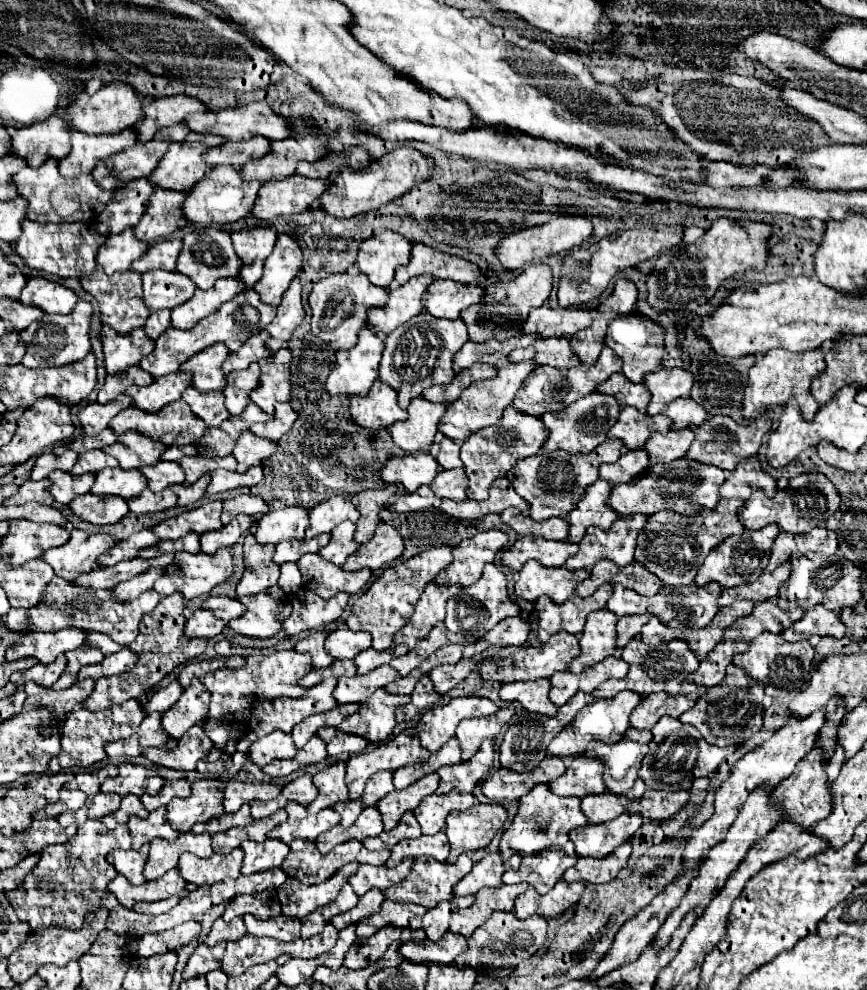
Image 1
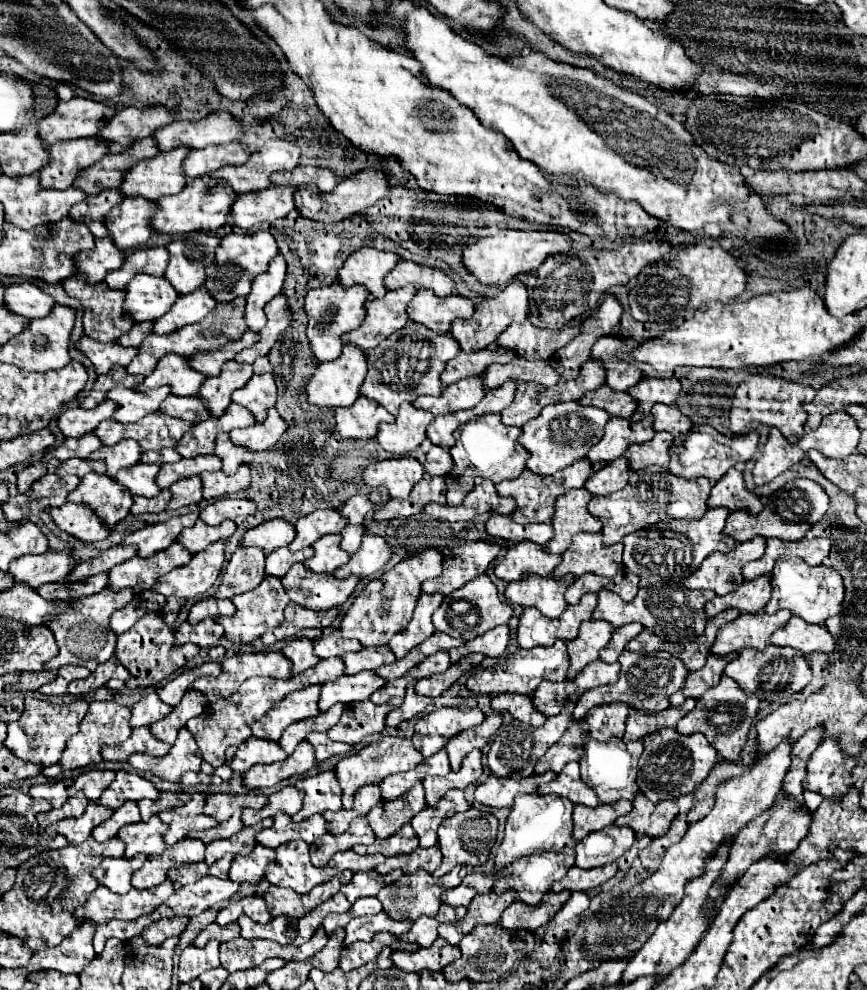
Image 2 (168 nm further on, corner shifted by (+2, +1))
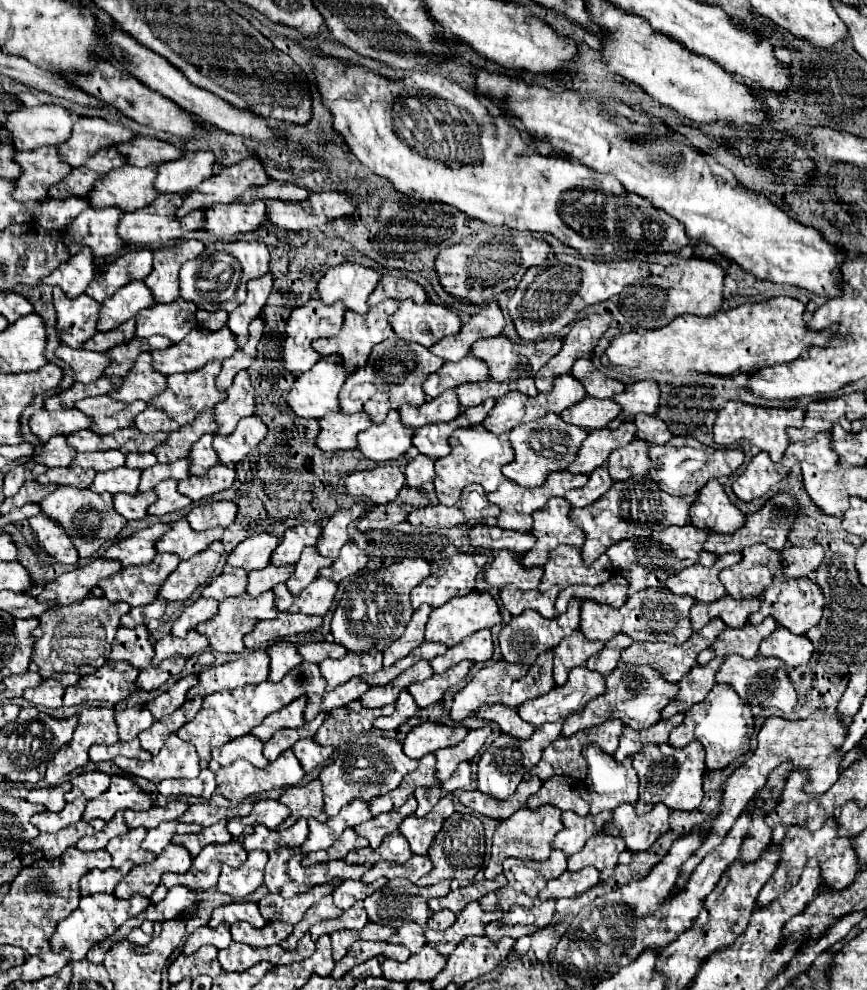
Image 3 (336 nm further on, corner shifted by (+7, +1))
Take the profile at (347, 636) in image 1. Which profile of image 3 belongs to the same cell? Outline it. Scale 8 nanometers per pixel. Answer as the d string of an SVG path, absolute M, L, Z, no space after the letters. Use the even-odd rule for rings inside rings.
M309 642L301 644L299 652L305 662L323 662L325 658L341 658L347 654L347 648L335 642Z

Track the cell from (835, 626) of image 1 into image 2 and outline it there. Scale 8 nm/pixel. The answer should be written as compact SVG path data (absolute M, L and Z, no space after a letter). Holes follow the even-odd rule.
M792 616L786 622L786 626L778 628L772 634L770 644L790 646L790 648L802 652L804 656L808 656L812 652L832 652L836 646L834 638L828 634L828 630L824 626L808 624L798 616Z

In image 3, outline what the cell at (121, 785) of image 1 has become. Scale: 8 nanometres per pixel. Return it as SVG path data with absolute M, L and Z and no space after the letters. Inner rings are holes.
M111 776L111 786L99 796L87 802L87 808L83 812L83 820L103 818L111 820L117 810L149 810L153 806L153 800L147 792L143 792L131 778L127 776Z

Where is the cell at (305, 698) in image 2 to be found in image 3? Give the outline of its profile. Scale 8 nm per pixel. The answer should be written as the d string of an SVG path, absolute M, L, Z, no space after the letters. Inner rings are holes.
M307 698L293 700L289 706L269 714L259 726L255 726L251 730L251 734L257 736L261 742L267 742L271 738L271 734L281 728L301 728L305 724L305 718L303 718L305 706L307 706Z

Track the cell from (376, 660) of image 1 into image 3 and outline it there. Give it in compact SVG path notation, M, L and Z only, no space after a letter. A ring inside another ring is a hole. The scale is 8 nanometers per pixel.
M371 648L367 652L347 652L343 658L325 658L325 662L319 664L321 674L327 680L327 690L333 690L335 686L347 682L353 676L361 676L367 672L379 672L383 668L383 654L377 648Z

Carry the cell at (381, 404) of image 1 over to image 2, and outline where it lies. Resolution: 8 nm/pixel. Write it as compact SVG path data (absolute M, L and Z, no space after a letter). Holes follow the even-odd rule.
M360 396L350 408L336 408L334 418L338 434L346 440L374 438L378 424L394 422L394 416L386 408L364 396Z

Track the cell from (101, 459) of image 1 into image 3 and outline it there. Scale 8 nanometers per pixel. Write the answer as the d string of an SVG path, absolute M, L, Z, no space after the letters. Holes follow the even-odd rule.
M67 466L67 468L49 468L39 482L41 484L67 484L75 488L87 488L95 478L95 470L83 470L79 466Z

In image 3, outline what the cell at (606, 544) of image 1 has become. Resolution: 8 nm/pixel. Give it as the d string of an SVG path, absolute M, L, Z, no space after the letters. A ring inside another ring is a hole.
M569 544L557 546L551 552L549 562L543 568L545 568L545 574L541 580L543 584L539 586L541 592L547 592L547 586L551 586L551 584L557 584L561 588L567 588L571 584L595 586L595 584L609 580L611 572L613 572L613 566L611 566L607 554L601 554L591 566L585 566L581 548L569 546Z

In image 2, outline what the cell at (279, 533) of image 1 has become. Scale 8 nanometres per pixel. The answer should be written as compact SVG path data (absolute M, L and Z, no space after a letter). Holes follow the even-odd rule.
M268 520L256 528L250 528L244 538L242 538L242 546L258 546L262 548L266 554L274 552L276 548L288 546L292 540L296 538L296 530L290 522L282 522L282 520Z

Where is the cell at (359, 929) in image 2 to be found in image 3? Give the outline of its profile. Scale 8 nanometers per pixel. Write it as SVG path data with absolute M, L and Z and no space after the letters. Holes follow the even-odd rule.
M339 930L339 932L333 932L331 934L331 940L333 940L333 958L335 960L341 960L345 956L345 950L355 942L359 940L359 932L355 930Z

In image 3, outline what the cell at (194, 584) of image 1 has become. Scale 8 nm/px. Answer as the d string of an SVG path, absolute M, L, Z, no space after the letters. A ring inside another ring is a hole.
M213 542L207 550L181 562L177 566L177 570L173 570L167 576L167 580L161 584L159 594L165 600L173 600L173 602L189 600L191 594L195 592L195 588L199 588L201 584L205 584L211 578L221 554L223 554L223 544Z

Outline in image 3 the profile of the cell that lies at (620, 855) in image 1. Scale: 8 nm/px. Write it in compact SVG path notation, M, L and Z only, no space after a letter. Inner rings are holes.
M583 868L579 872L567 870L559 878L553 878L545 886L545 890L541 890L539 900L549 900L549 898L559 900L559 898L577 896L577 894L583 894L589 888L593 888L597 882L599 882L599 870L593 870L593 868Z

